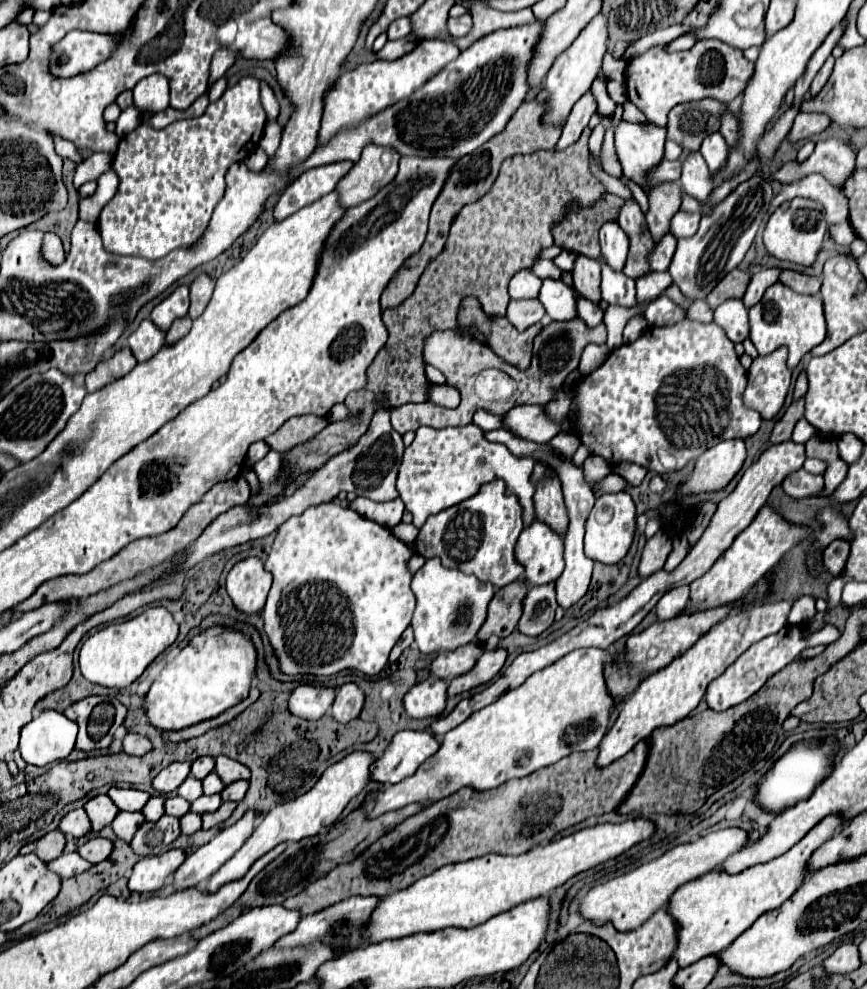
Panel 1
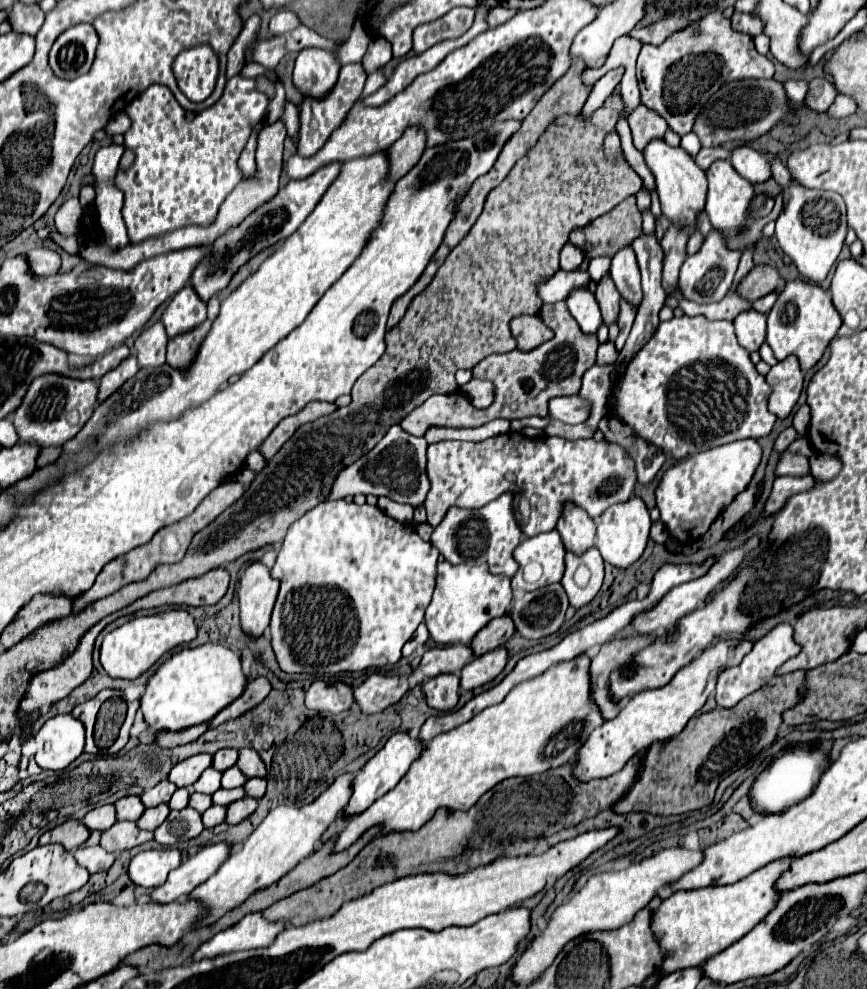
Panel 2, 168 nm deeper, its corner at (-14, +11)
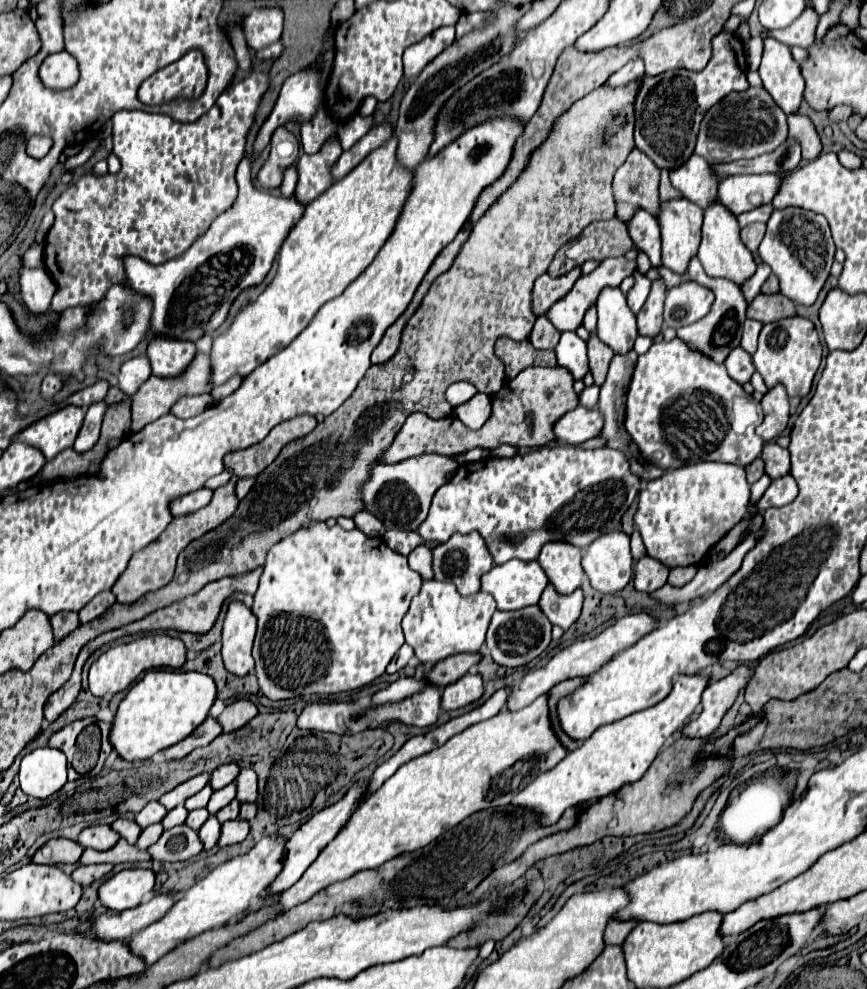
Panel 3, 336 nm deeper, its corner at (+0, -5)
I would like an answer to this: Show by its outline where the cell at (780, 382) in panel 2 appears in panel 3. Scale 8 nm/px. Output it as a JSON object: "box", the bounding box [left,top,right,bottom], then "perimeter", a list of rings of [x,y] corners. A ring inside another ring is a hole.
{"box":[757,384,789,442],"perimeter":[[[777,384],[773,386],[761,400],[761,406],[763,406],[763,412],[765,412],[765,418],[763,422],[757,426],[757,434],[769,442],[773,438],[777,438],[787,422],[789,422],[789,396],[785,392],[785,386],[783,384]]]}

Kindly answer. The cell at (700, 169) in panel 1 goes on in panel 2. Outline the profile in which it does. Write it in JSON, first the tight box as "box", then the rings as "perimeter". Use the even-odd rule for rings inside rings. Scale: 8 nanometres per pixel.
{"box":[705,160,783,250],"perimeter":[[[717,160],[709,170],[707,170],[707,180],[709,180],[709,194],[707,194],[707,206],[705,206],[705,212],[711,220],[711,226],[713,230],[717,230],[723,240],[725,240],[725,246],[729,250],[747,250],[751,246],[755,246],[759,240],[761,240],[761,230],[763,226],[770,221],[774,221],[778,218],[780,212],[783,209],[783,193],[780,192],[776,197],[775,206],[772,213],[763,219],[755,220],[751,214],[749,214],[749,206],[751,206],[751,200],[755,196],[755,188],[751,182],[743,180],[735,168],[731,166],[731,162],[727,160]]]}

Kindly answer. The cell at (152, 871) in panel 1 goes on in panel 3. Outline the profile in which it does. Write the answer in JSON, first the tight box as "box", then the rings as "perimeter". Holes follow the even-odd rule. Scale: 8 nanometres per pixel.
{"box":[99,868,155,912],"perimeter":[[[139,868],[121,870],[99,888],[99,898],[103,906],[121,912],[141,904],[141,900],[149,892],[153,892],[153,888],[155,888],[153,870],[139,870]]]}

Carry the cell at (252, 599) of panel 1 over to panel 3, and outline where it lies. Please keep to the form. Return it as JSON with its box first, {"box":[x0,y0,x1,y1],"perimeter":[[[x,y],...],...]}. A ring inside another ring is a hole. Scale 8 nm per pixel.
{"box":[223,600,257,676],"perimeter":[[[239,600],[229,602],[223,622],[223,662],[231,674],[245,676],[253,668],[251,646],[255,638],[257,618],[253,610]]]}

